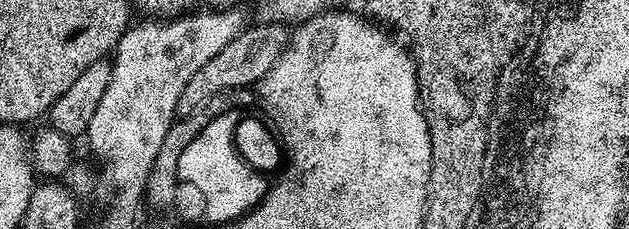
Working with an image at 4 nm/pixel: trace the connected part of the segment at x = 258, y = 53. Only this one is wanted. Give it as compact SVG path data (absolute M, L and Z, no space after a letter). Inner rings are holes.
M284 25L255 26L249 26L241 31L237 39L226 45L222 53L218 53L218 57L210 57L210 61L206 61L206 65L202 65L202 69L198 69L194 77L190 77L190 85L186 85L182 97L179 98L177 107L179 116L190 114L206 101L210 101L210 97L223 91L230 91L233 87L251 88L259 84L260 80L266 77L266 73L270 73L274 60L289 42L290 31Z

